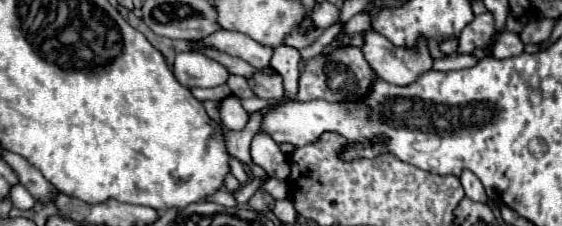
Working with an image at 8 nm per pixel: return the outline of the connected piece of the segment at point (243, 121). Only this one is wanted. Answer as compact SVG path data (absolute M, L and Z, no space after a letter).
M229 95L221 101L221 123L227 127L227 129L233 129L233 131L241 131L245 125L247 125L247 119L249 119L249 113L243 109L241 105L241 99L237 95Z

